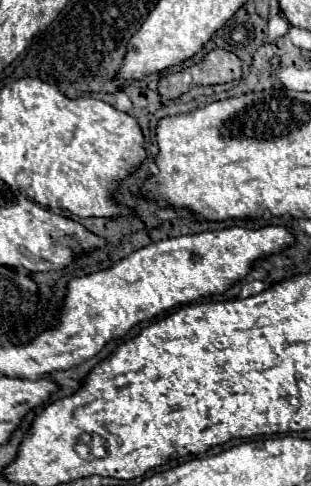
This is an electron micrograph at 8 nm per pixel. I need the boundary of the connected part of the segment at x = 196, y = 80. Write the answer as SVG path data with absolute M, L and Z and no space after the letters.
M212 49L204 59L192 65L192 83L190 85L216 85L228 83L242 77L240 59L226 49Z

